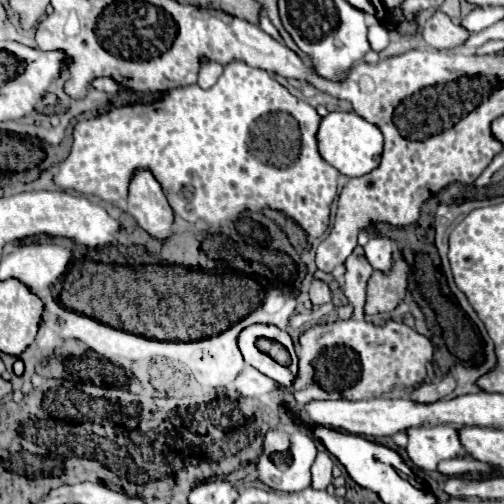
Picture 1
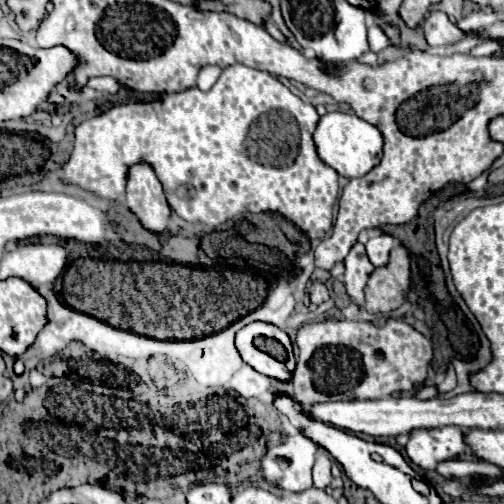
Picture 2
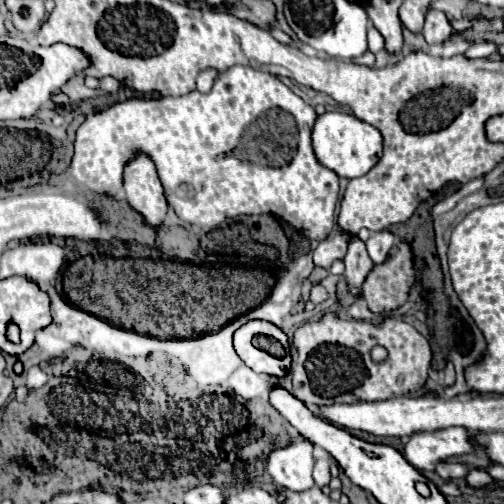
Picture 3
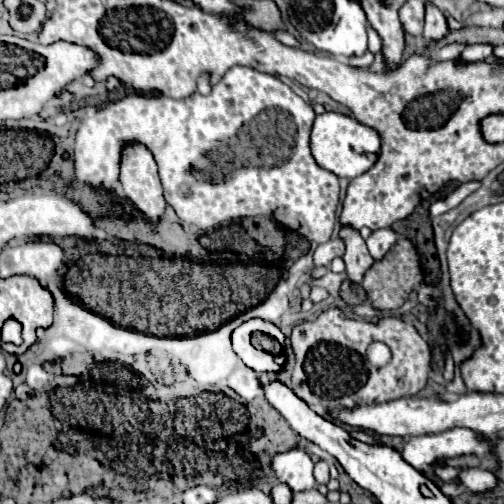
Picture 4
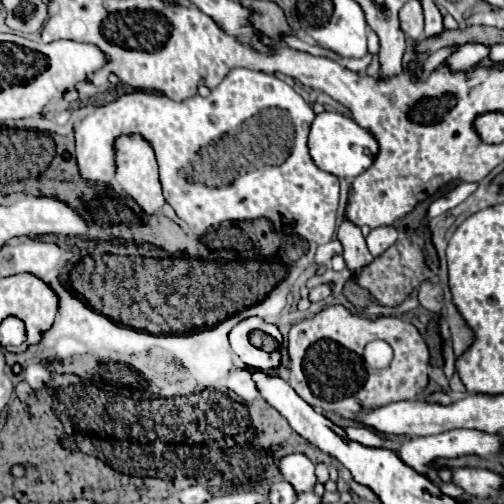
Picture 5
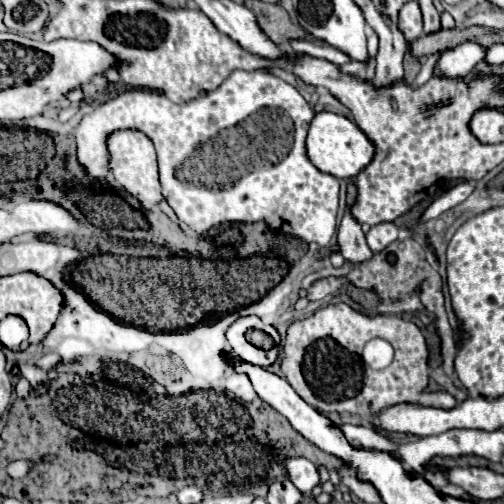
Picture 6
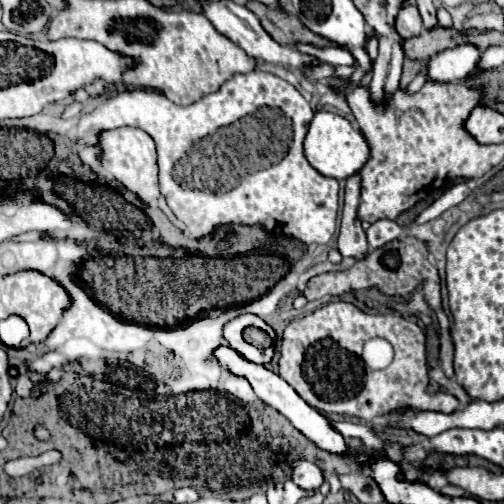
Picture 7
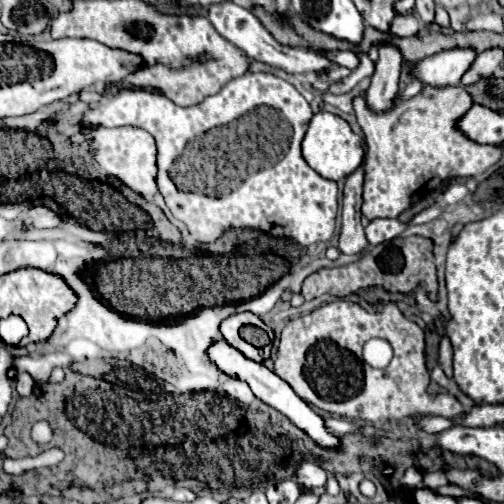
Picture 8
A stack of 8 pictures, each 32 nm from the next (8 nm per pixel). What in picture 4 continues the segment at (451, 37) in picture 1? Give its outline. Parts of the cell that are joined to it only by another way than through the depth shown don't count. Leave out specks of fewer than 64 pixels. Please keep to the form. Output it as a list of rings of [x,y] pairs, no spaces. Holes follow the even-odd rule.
[[[426,4],[426,24],[424,24],[424,38],[426,42],[436,42],[440,40],[440,36],[448,34],[448,26],[446,26],[446,18],[444,14],[432,4]]]

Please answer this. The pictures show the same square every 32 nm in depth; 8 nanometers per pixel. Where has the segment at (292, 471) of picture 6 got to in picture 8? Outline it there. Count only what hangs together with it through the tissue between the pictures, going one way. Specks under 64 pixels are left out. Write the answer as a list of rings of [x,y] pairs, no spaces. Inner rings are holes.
[[[302,462],[296,472],[296,480],[306,488],[320,488],[326,484],[326,470],[316,462]]]

